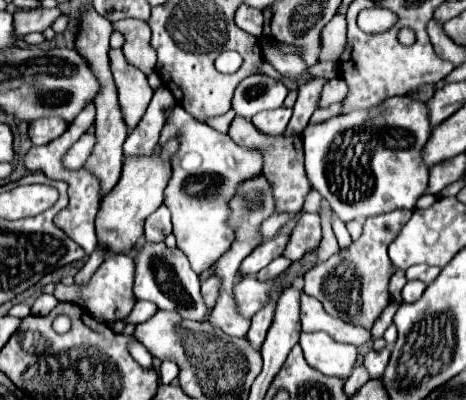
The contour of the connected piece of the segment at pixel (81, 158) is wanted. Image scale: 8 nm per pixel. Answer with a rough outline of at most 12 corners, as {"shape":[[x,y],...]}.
{"shape":[[86,132],[66,152],[62,164],[80,170],[94,148],[94,134]]}

